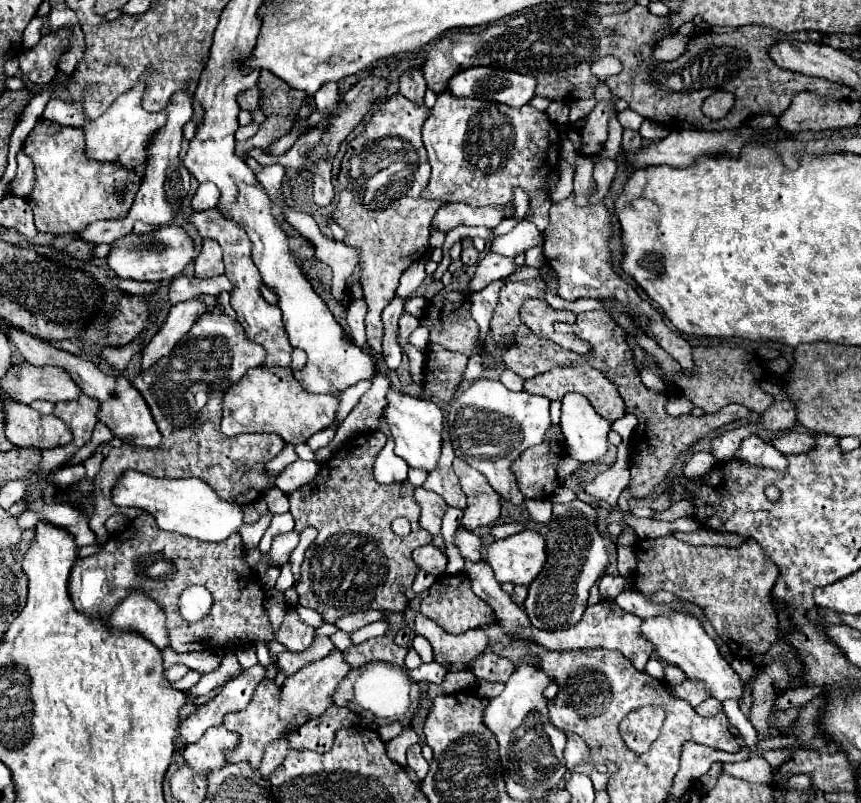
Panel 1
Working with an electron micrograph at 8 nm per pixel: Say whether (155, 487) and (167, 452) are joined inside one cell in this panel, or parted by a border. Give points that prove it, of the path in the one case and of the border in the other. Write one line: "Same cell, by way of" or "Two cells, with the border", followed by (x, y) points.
Two cells, with the border (116, 484), (127, 470), (136, 470), (153, 476), (153, 478), (179, 479), (197, 477), (200, 479)

